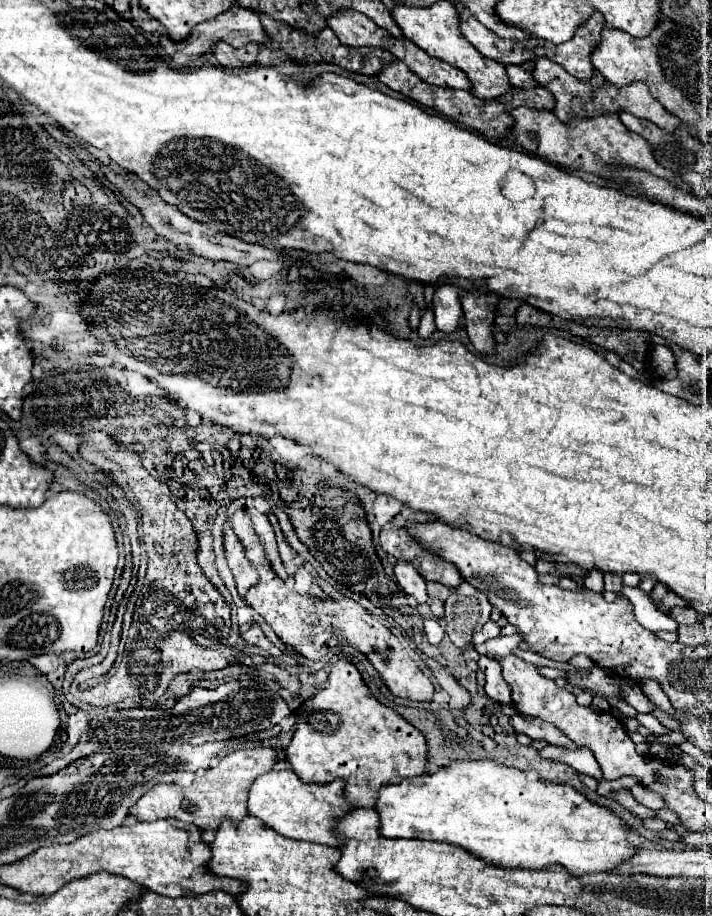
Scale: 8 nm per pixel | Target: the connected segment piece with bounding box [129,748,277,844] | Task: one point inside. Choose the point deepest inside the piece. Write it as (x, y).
(221, 793)

